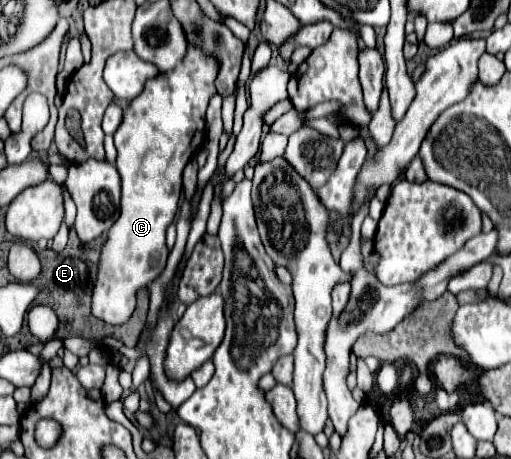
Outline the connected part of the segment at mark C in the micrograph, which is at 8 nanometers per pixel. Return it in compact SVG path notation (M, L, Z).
M189 45L185 61L177 69L147 81L143 93L131 101L115 133L115 165L123 187L121 215L101 247L91 301L93 315L105 323L127 323L135 311L137 291L145 289L165 269L169 255L165 231L179 209L183 169L195 147L205 139L205 111L209 97L215 93L215 73L217 63Z

